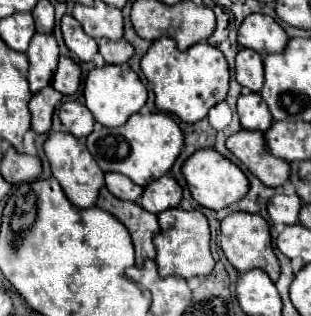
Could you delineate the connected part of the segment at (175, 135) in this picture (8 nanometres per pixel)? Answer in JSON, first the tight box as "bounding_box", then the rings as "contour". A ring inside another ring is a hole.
{"bounding_box":[86,112,184,188],"contour":[[[164,112],[146,114],[146,116],[134,114],[124,126],[118,128],[104,128],[96,124],[94,132],[88,136],[86,146],[104,172],[120,172],[128,176],[134,184],[144,188],[146,184],[170,172],[172,164],[182,152],[184,136],[178,124]]]}

